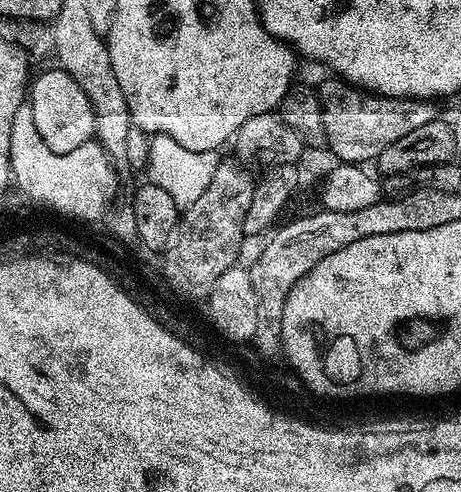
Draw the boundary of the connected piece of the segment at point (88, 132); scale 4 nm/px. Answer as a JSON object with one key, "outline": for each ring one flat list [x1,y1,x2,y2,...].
{"outline":[[63,68,44,70,33,77,26,98,32,108,34,128,38,128,38,136,50,148,50,152,65,154,74,152,74,148,82,148,82,144,93,141,96,137,96,117,90,100,86,100,86,92,78,88,78,80,70,76]]}

